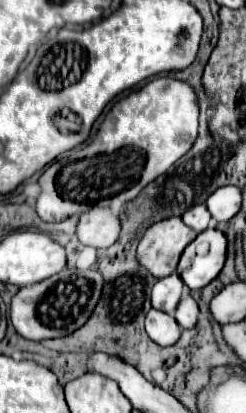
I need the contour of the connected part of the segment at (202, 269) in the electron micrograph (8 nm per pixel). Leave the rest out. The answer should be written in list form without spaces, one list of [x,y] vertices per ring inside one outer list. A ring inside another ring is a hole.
[[[206,229],[184,249],[178,273],[190,289],[202,289],[216,279],[226,261],[226,245],[222,231]]]

